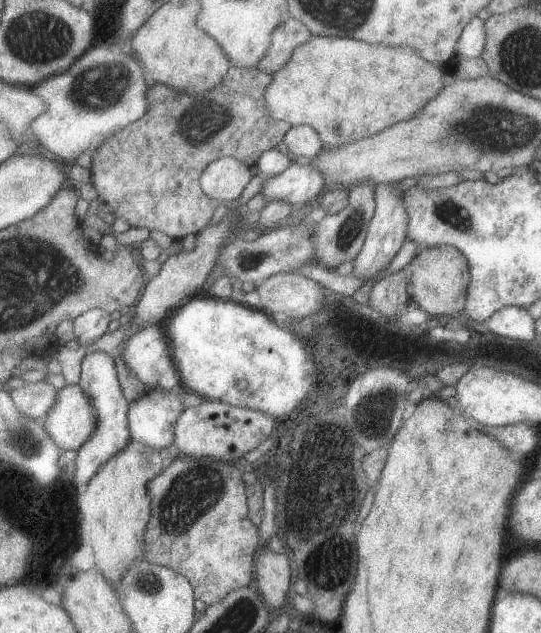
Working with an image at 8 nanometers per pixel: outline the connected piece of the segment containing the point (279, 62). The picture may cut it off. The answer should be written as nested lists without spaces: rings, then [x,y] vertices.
[[[290,18],[290,22],[286,22],[286,26],[278,30],[278,34],[273,34],[273,48],[270,49],[269,56],[262,61],[262,66],[270,68],[272,72],[278,72],[286,66],[286,60],[292,54],[292,50],[302,42],[308,42],[310,38],[310,30],[302,26],[302,22]]]

